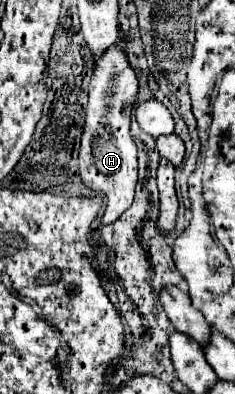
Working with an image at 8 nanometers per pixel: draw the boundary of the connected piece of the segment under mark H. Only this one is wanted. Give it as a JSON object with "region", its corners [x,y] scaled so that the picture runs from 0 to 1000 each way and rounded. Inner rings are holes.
{"region":[[[519,89],[477,114],[468,135],[434,135],[426,155],[400,155],[400,185],[374,226],[374,272],[366,272],[366,312],[349,338],[340,373],[340,449],[357,470],[434,490],[451,505],[451,530],[434,546],[434,571],[494,561],[570,505],[570,475],[587,459],[587,383],[553,348],[553,292],[562,272],[587,251],[587,195],[545,160],[519,114],[553,99]]]}

